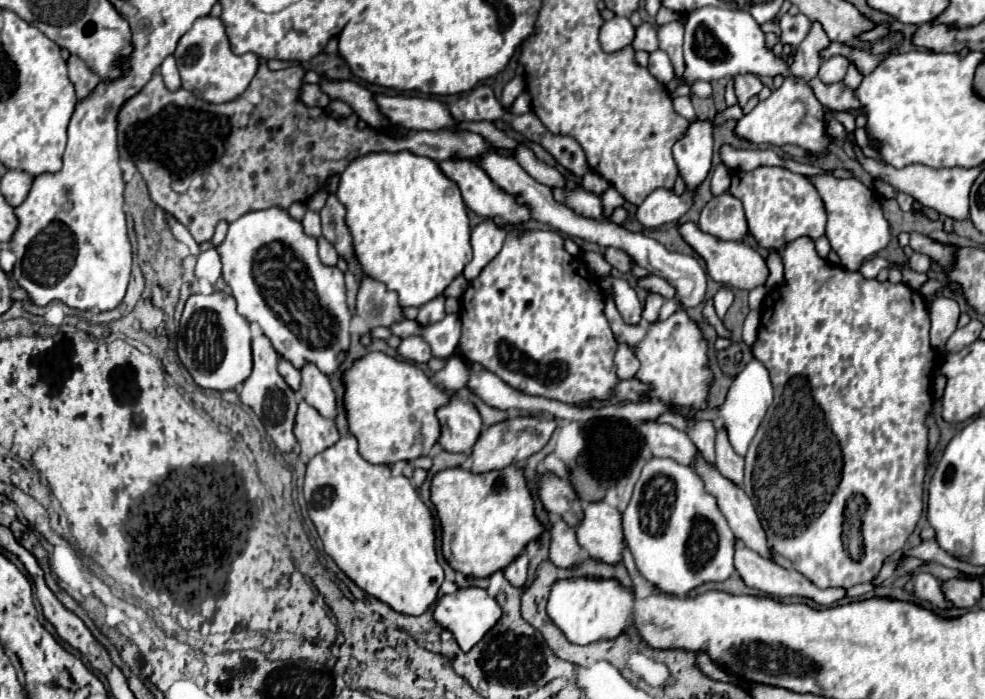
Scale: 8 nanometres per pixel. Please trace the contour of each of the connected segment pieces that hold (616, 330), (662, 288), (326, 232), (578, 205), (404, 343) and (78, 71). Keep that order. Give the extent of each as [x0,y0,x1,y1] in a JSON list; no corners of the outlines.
[[603,290,713,410],[637,276,675,300],[321,194,353,260],[553,188,603,218],[397,336,431,362],[67,56,101,100]]

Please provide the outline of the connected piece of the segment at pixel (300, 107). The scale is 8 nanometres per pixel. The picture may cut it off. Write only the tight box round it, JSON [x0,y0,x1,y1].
[117,64,515,244]

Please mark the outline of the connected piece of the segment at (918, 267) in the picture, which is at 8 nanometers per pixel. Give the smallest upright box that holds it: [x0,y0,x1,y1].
[909,252,931,272]

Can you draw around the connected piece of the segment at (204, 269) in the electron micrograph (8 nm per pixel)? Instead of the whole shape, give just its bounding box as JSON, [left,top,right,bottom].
[195,248,221,284]

